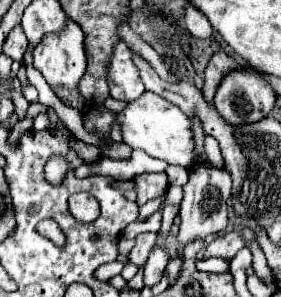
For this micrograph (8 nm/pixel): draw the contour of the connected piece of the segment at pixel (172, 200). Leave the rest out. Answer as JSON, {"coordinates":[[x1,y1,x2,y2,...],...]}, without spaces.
{"coordinates":[[170,186,166,192,166,200,164,204,158,208,158,212,162,212,166,206,178,206,182,200,182,188,180,186]]}

